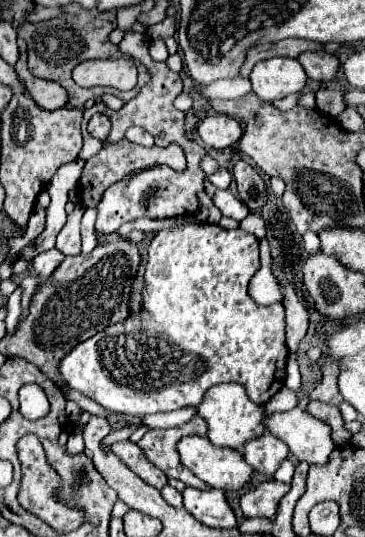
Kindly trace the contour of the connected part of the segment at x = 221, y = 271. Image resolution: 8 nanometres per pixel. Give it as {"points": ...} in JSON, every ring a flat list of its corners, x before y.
{"points":[[183,225,179,229,173,231,159,231,157,237,151,241,149,245,149,253,147,253,147,269,145,269,145,289,143,289,143,311,141,315,131,313,121,325,111,325,105,331,93,335,91,339,75,345,61,361,59,361,59,373,63,375,63,381,87,395,89,399,93,399,95,403,103,405,109,411,117,411,117,413,125,413,125,415,147,415,147,413,167,413,167,411,175,411,181,407,197,407,203,403,205,393,219,383,239,383,245,387,247,395,251,401,265,405,265,401,269,401,269,397,273,397,285,381,285,363,287,363,287,355,289,349,285,345,285,307,281,303,273,303,273,305,257,305,249,293,247,293,247,285,249,279,253,277,253,273,259,269,259,239,253,237,251,233,245,233,243,229,223,229,219,225]]}

